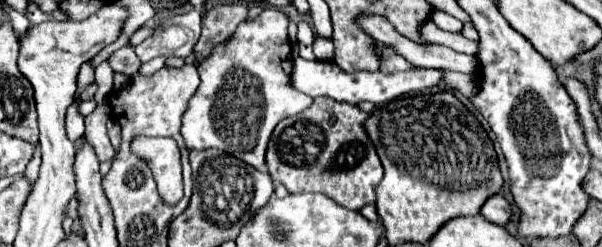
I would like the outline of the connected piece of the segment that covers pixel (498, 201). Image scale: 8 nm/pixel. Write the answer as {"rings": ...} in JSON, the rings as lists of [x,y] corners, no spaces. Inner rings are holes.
{"rings":[[[495,194],[495,196],[491,196],[491,198],[483,204],[481,216],[487,218],[489,222],[493,222],[493,224],[505,226],[505,224],[511,220],[511,216],[513,216],[513,208],[511,208],[511,204],[509,204],[501,194]]]}

